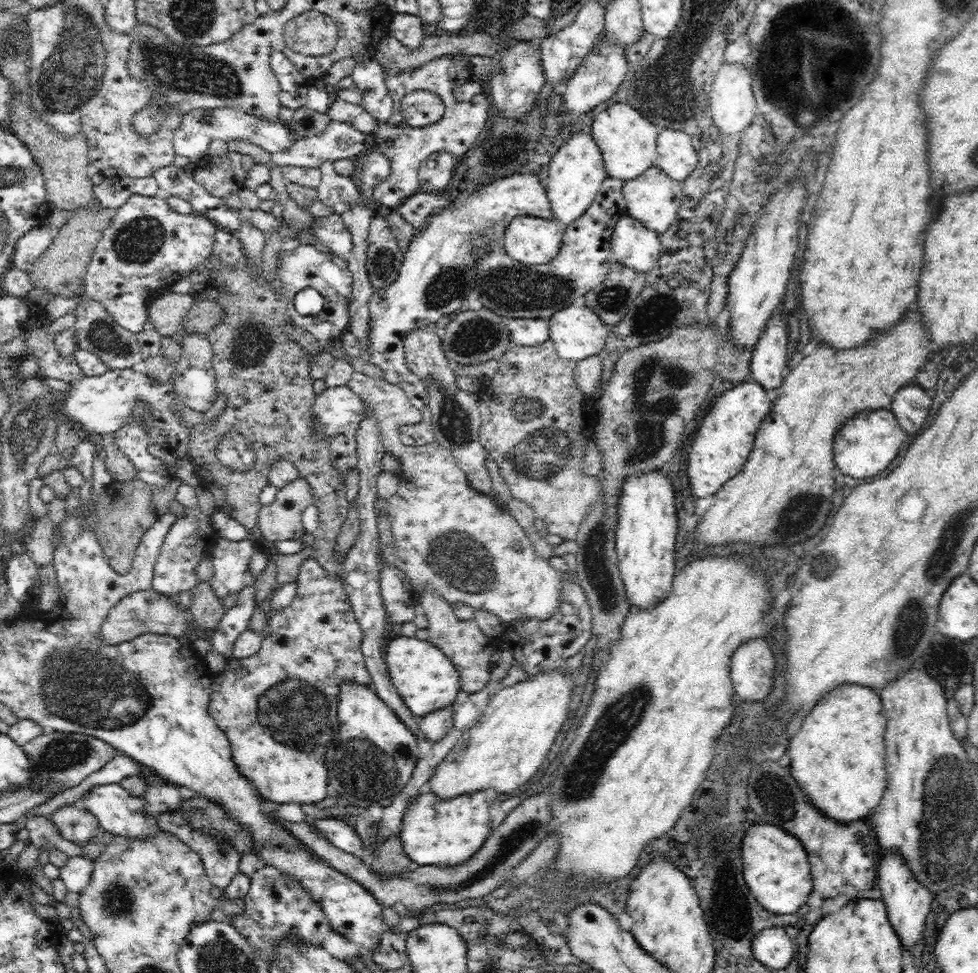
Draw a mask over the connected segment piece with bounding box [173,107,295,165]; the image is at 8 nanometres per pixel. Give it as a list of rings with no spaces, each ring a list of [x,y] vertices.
[[[240,107],[197,108],[183,115],[173,138],[173,147],[175,154],[188,157],[191,164],[195,165],[207,156],[208,144],[214,138],[223,139],[227,143],[232,140],[249,142],[271,154],[287,149],[295,141],[290,138],[290,131],[285,123],[250,115]]]

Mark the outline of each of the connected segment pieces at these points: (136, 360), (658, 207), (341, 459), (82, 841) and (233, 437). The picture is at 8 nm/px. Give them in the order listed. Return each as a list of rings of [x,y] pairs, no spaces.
[[[85,297],[82,298],[80,305],[74,311],[74,334],[78,348],[92,351],[110,370],[142,367],[144,361],[150,356],[160,353],[163,336],[149,320],[139,333],[130,332],[120,326],[96,300],[88,300]]]
[[[653,164],[647,171],[632,180],[625,181],[622,194],[626,201],[627,214],[640,220],[647,228],[658,232],[666,232],[670,224],[677,222],[678,209],[683,196],[681,182],[670,178],[658,165]]]
[[[347,385],[326,388],[321,394],[315,396],[314,421],[318,427],[318,433],[326,435],[326,443],[330,443],[330,459],[333,460],[334,467],[343,476],[348,469],[357,466],[357,444],[356,434],[360,423],[364,420],[364,403],[351,388]]]
[[[80,804],[66,805],[49,814],[60,835],[79,846],[86,846],[97,835],[98,819]]]
[[[228,432],[219,442],[216,456],[219,463],[233,472],[250,472],[254,468],[254,447],[240,433]]]

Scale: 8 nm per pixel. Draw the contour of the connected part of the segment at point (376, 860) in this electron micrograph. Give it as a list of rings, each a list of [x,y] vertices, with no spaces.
[[[393,835],[390,839],[379,843],[379,848],[374,850],[370,869],[378,872],[380,876],[390,876],[390,874],[400,876],[402,872],[408,870],[411,861],[403,848],[400,836]]]

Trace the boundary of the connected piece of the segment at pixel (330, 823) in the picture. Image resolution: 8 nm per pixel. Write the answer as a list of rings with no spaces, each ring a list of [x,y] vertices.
[[[314,816],[310,820],[310,825],[318,827],[334,847],[340,848],[344,852],[354,855],[365,846],[362,838],[355,831],[355,828],[349,825],[346,817],[322,818]]]

